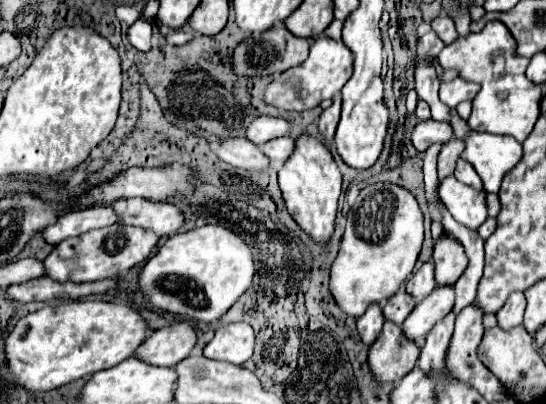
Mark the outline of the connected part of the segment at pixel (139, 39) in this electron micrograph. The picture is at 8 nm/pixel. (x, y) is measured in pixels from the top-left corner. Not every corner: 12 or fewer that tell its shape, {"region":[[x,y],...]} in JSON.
{"region":[[136,20],[128,28],[128,40],[136,50],[148,52],[152,26]]}

